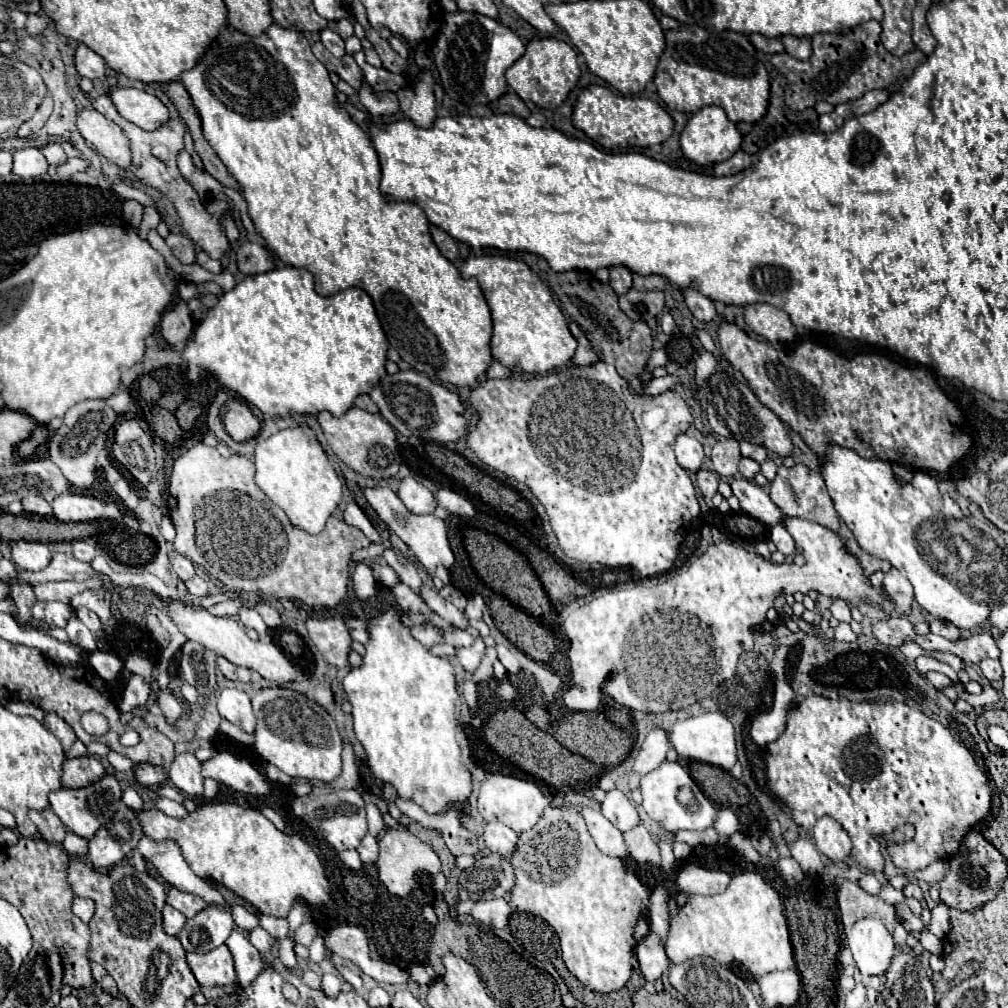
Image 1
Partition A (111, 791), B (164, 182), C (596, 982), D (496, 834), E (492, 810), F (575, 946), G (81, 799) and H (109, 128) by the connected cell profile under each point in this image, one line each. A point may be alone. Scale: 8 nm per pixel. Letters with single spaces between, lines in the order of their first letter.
A G
B
C F
D
E
H

